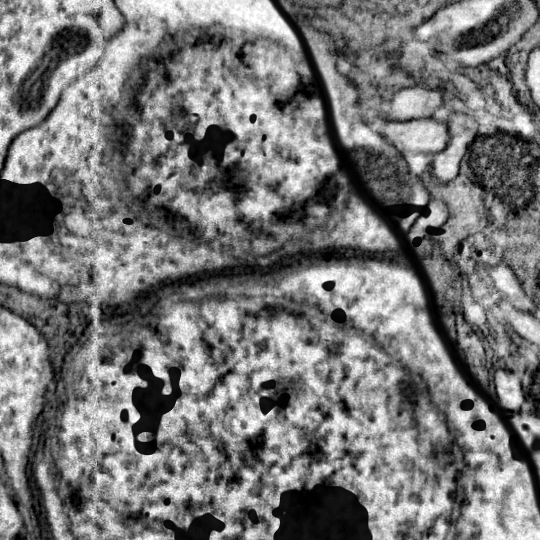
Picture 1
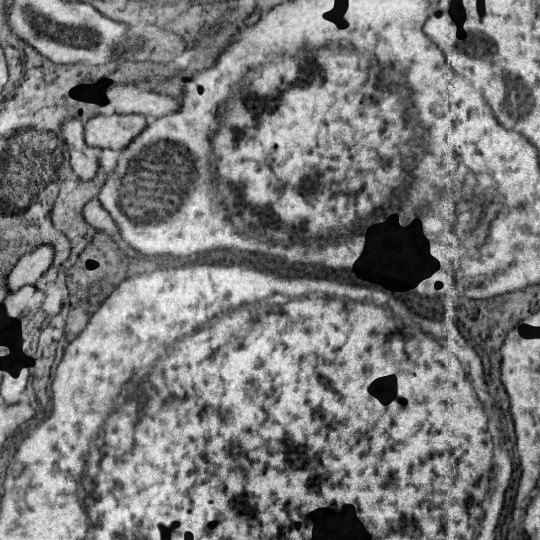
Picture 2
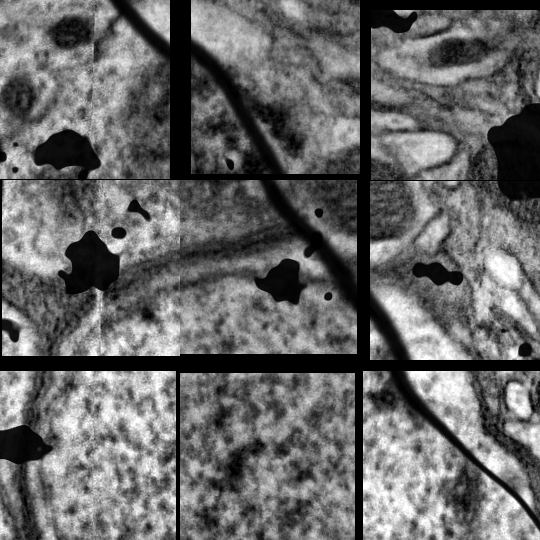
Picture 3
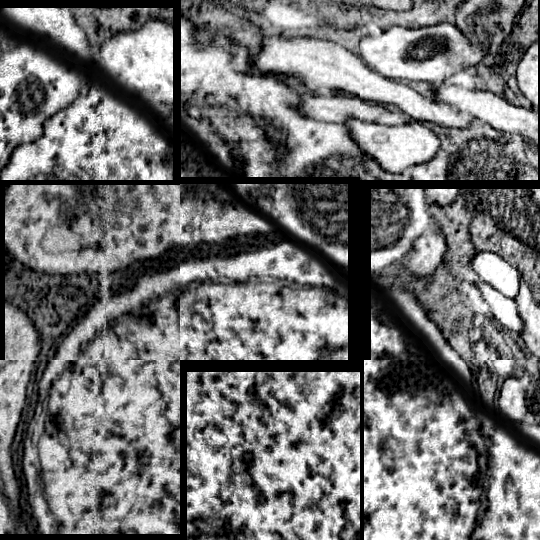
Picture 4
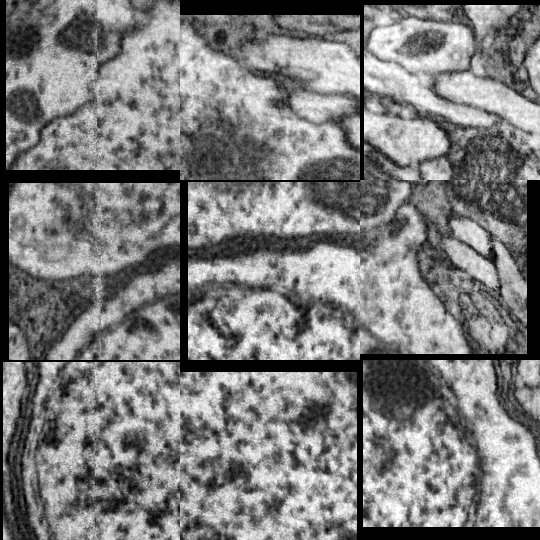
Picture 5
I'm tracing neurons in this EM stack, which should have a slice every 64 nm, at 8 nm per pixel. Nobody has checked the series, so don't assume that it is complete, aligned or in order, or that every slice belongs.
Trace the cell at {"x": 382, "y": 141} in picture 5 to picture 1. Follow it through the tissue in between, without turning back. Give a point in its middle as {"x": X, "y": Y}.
{"x": 431, "y": 136}

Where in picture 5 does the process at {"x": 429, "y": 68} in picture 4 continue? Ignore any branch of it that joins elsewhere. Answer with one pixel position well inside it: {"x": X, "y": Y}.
{"x": 422, "y": 46}

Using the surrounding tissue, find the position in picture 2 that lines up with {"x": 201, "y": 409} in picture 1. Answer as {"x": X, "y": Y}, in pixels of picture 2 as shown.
{"x": 346, "y": 413}

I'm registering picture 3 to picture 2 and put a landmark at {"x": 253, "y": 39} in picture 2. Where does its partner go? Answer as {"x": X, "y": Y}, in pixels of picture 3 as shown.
{"x": 283, "y": 45}

